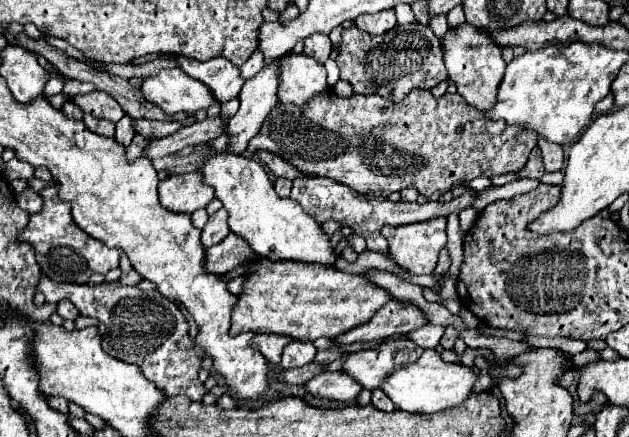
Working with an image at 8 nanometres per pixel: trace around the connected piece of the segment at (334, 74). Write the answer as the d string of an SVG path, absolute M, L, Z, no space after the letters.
M328 59L325 63L324 66L327 71L327 82L329 87L333 87L338 80L340 79L340 72L339 68L335 62L335 60Z

